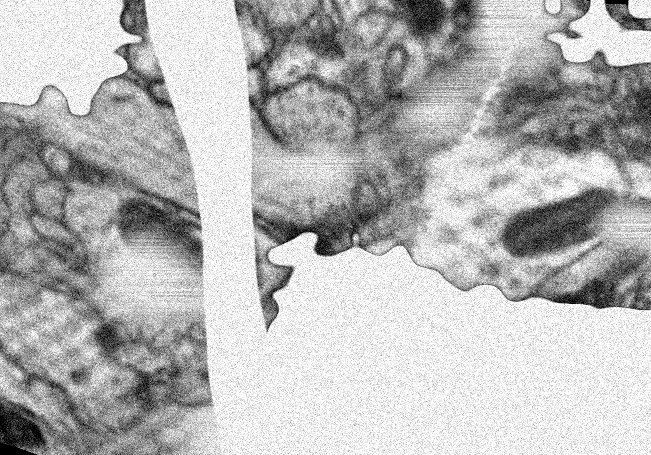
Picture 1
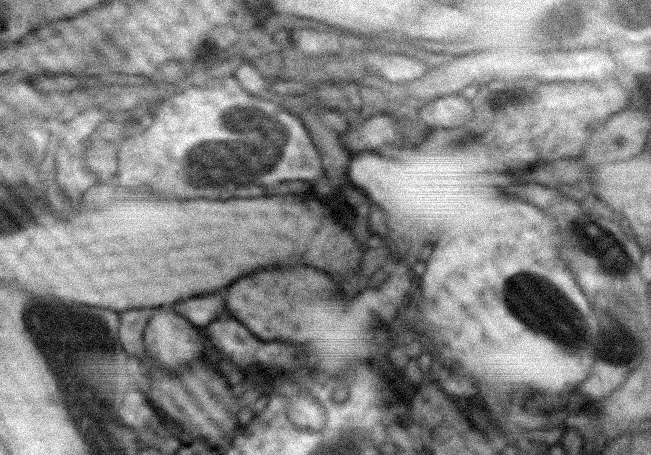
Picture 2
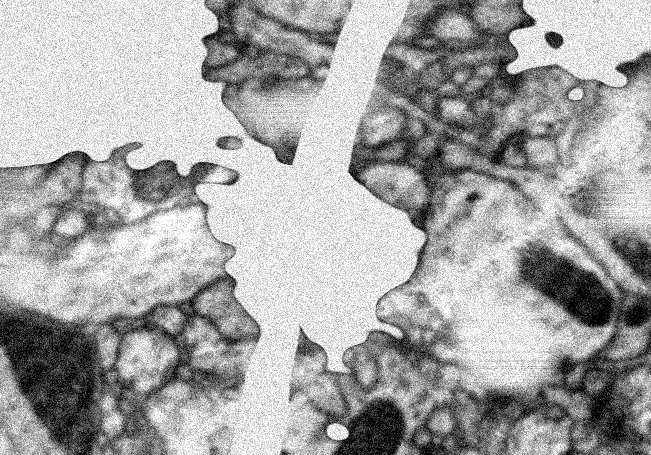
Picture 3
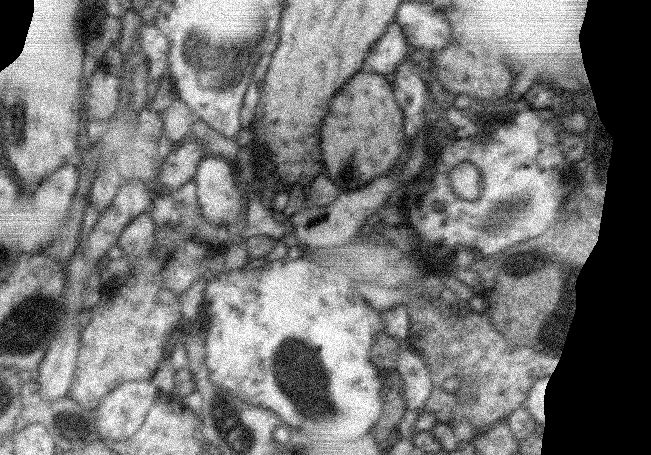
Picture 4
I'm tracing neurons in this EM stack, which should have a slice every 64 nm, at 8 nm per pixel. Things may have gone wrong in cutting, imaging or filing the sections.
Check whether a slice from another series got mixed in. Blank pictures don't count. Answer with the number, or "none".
none

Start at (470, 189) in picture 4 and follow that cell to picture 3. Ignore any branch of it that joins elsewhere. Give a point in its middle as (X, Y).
(324, 392)

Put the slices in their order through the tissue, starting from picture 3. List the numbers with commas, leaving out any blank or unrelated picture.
3, 1, 2, 4

